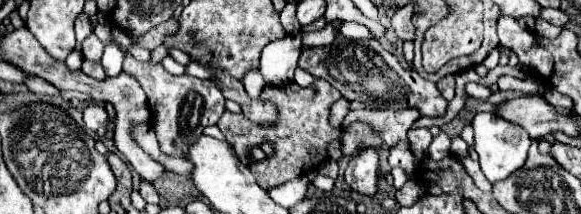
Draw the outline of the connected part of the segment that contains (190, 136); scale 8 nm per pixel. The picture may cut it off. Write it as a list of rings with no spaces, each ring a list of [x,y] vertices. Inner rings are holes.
[[[114,26],[112,35],[116,43],[124,52],[124,70],[126,72],[134,72],[134,76],[138,78],[138,82],[142,84],[146,96],[148,96],[148,106],[152,112],[152,128],[156,132],[160,150],[168,156],[186,156],[190,144],[194,144],[200,136],[202,130],[206,126],[218,124],[220,116],[224,114],[226,106],[226,98],[222,96],[222,92],[218,90],[218,86],[212,80],[200,80],[188,74],[182,76],[172,76],[168,74],[162,64],[144,64],[144,62],[136,62],[132,56],[128,56],[126,48],[131,45],[128,35],[119,27]]]

